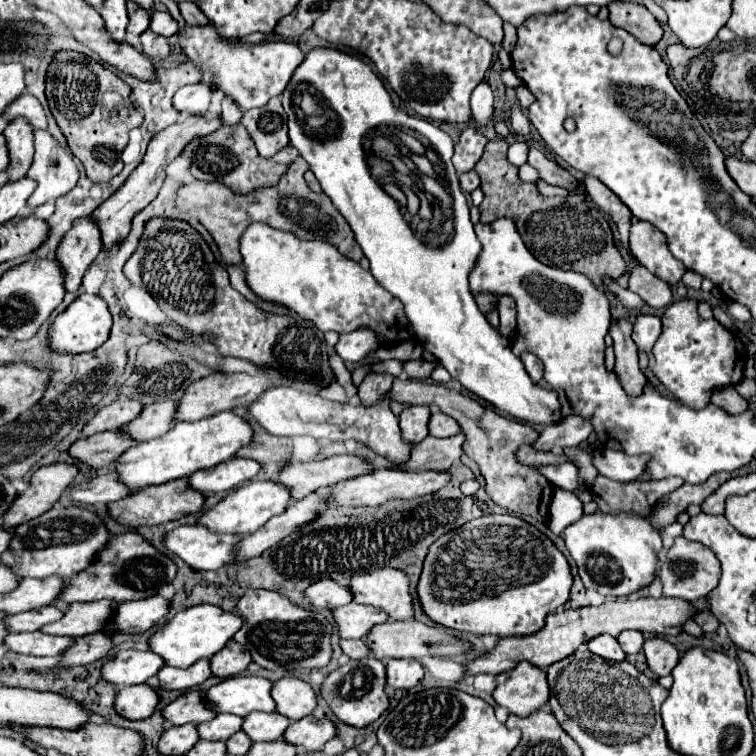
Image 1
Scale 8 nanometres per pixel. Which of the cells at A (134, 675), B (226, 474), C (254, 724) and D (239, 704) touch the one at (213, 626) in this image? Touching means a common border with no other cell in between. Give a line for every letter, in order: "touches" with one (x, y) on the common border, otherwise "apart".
A: touches (158, 655)
B: apart
C: apart
D: apart

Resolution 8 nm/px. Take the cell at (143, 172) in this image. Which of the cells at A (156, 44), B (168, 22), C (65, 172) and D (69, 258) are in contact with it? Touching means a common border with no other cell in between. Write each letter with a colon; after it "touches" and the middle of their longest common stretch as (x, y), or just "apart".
A: apart
B: apart
C: apart
D: touches (98, 229)

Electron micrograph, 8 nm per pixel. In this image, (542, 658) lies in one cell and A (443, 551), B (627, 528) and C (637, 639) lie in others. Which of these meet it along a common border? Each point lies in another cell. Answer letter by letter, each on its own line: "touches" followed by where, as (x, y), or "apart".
A: touches (529, 633)
B: touches (627, 597)
C: touches (632, 629)

